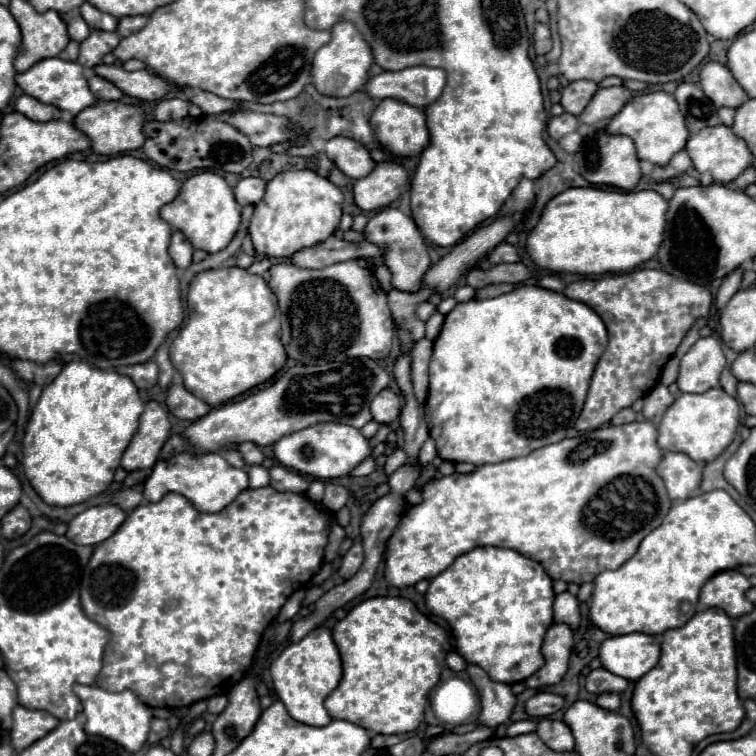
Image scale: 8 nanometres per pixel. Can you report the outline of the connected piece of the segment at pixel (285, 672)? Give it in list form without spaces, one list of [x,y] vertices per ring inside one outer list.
[[[322,626],[314,628],[300,642],[292,642],[284,646],[282,652],[276,654],[276,658],[272,660],[270,674],[274,680],[276,696],[284,702],[288,714],[294,720],[304,722],[308,726],[328,726],[332,722],[322,702],[338,686],[342,678],[342,664],[330,630]]]

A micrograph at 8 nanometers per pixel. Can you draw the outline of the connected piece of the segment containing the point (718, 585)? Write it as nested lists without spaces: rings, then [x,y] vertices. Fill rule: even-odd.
[[[738,570],[718,572],[702,586],[700,604],[704,608],[722,608],[730,618],[740,618],[754,610],[744,596],[750,586],[750,580]]]

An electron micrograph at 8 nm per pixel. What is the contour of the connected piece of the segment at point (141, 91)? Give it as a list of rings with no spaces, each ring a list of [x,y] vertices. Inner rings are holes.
[[[98,64],[94,68],[94,74],[110,80],[124,94],[138,98],[138,100],[160,100],[162,96],[166,96],[170,92],[170,84],[164,78],[150,74],[148,70],[126,72],[122,66],[116,66],[116,64],[112,64],[112,66]]]

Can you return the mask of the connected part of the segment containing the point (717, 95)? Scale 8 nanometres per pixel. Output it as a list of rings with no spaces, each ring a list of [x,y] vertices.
[[[708,62],[700,72],[700,88],[716,108],[740,108],[748,94],[734,80],[730,70],[718,62]]]

